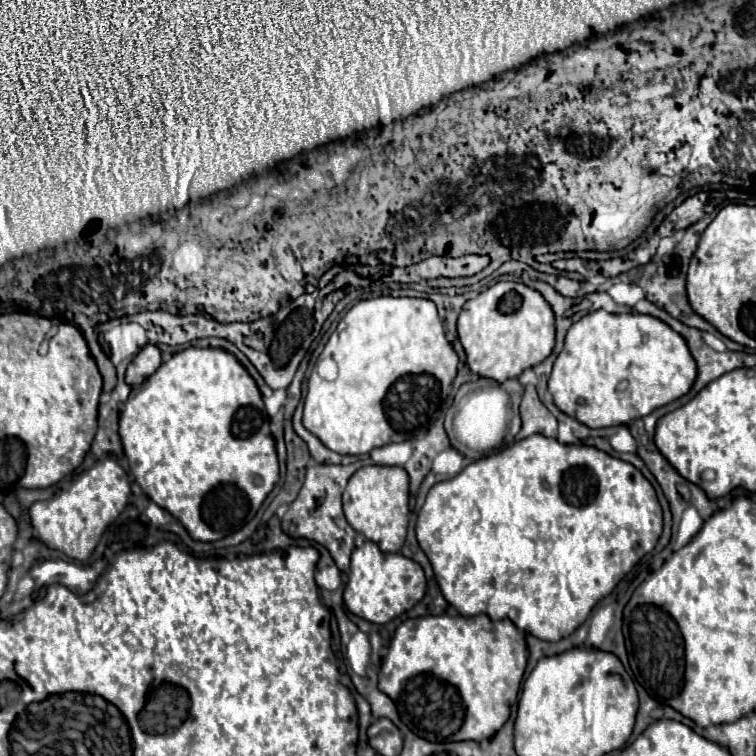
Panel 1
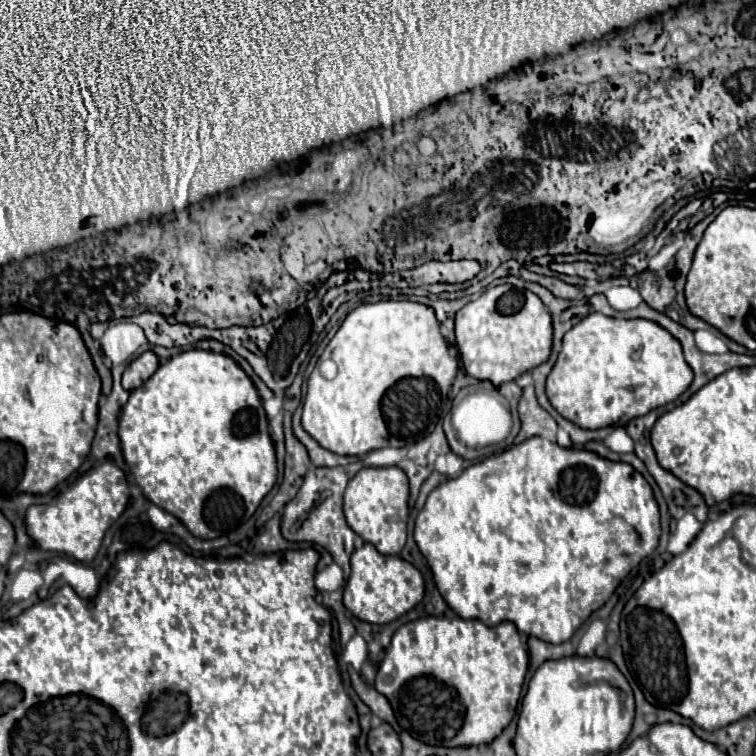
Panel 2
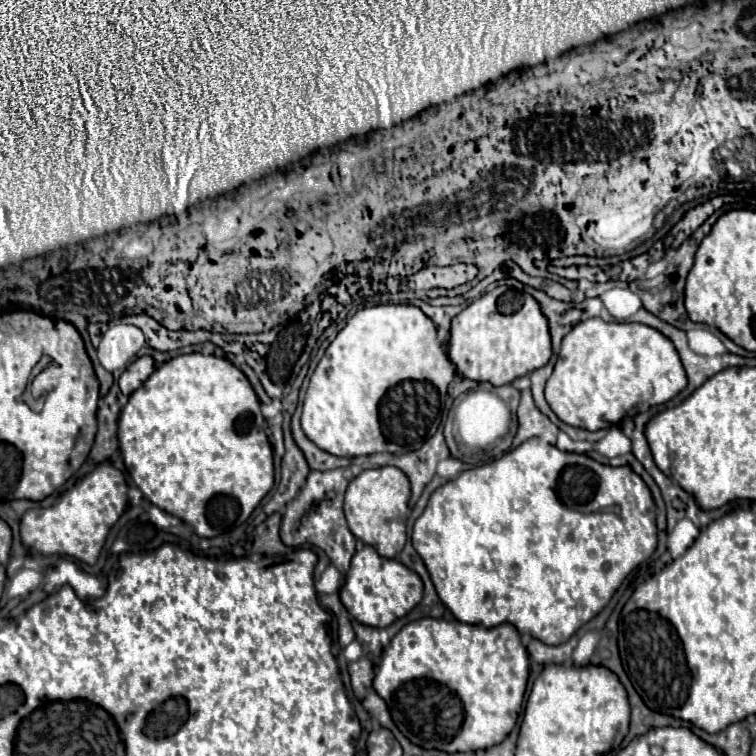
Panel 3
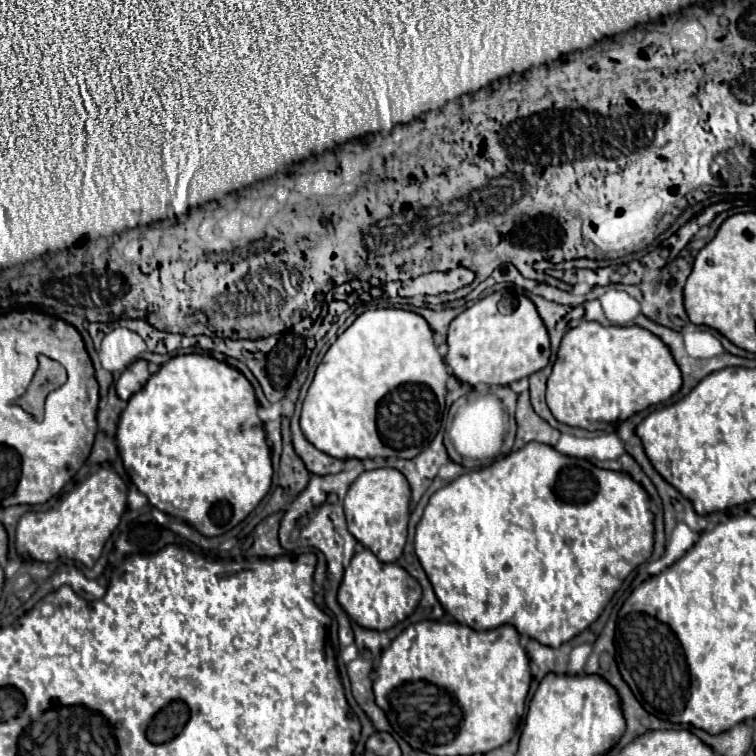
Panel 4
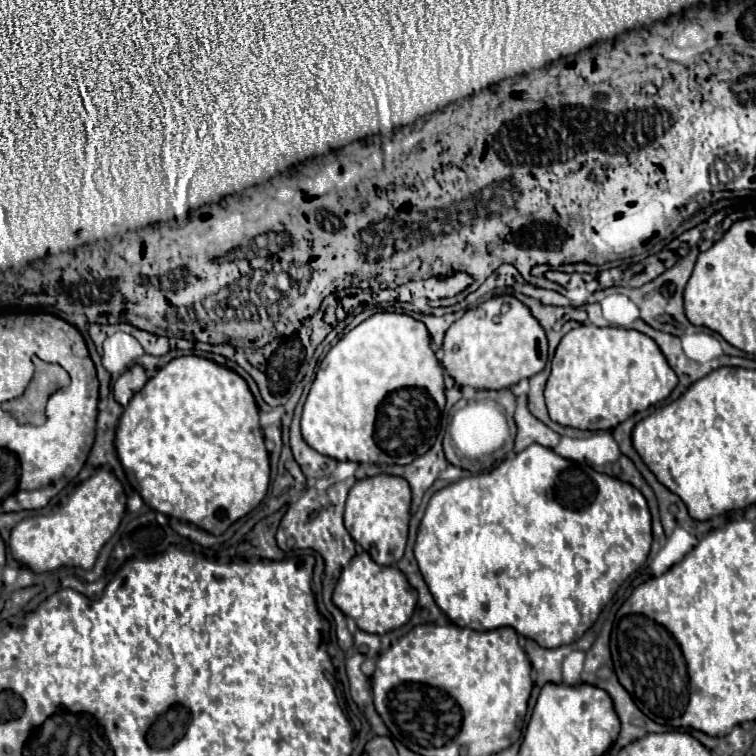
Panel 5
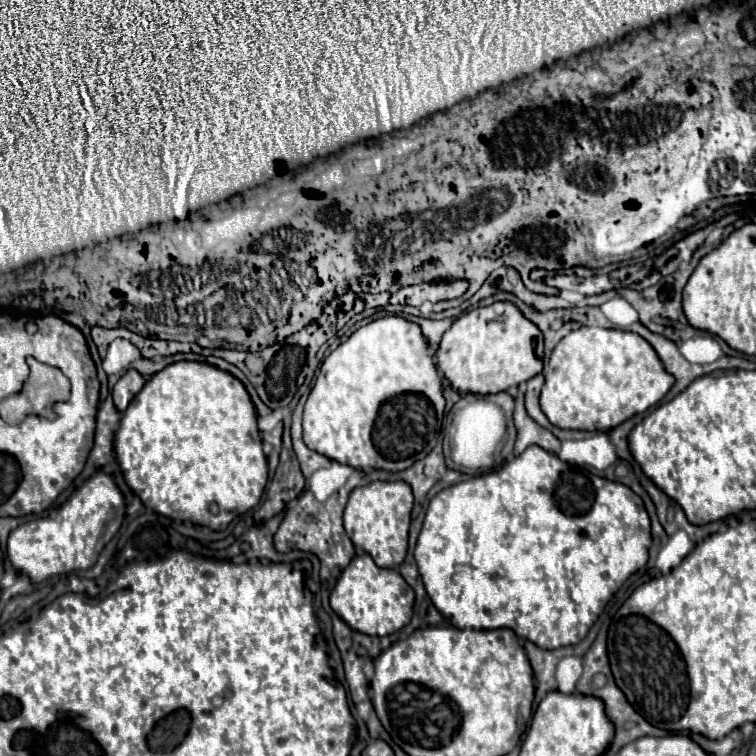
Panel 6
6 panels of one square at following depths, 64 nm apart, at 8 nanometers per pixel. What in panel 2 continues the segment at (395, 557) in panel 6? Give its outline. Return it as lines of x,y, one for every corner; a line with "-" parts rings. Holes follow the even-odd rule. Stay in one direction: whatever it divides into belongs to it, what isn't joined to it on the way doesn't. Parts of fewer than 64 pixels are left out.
398,466
362,468
344,492
344,516
348,526
366,542
374,544
380,554
398,556
406,544
408,522
408,478

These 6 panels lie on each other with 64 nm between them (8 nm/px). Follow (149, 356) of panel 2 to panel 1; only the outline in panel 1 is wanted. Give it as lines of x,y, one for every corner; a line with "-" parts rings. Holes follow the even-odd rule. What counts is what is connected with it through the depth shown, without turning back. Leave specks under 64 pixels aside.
148,344
142,348
142,352
130,362
128,370
126,370
126,378
124,382
128,386
140,386
152,372
158,370
158,366
162,364
162,356
160,350
154,344

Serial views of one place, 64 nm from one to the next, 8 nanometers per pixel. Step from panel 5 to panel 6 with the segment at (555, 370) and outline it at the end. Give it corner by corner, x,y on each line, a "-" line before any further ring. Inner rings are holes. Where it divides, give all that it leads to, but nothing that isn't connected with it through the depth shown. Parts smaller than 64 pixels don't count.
582,326
564,336
552,350
540,408
558,428
610,430
658,404
672,384
672,376
642,336
626,330

